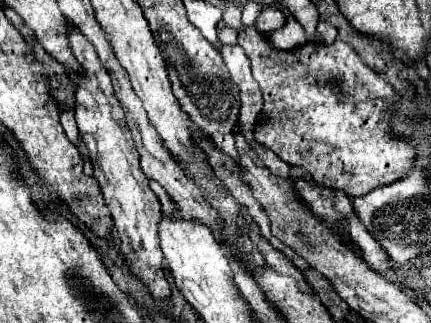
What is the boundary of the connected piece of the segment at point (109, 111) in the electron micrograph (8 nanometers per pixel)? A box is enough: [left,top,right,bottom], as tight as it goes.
[68,26,170,298]

